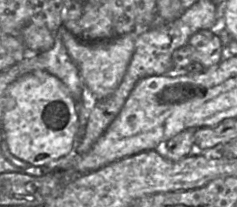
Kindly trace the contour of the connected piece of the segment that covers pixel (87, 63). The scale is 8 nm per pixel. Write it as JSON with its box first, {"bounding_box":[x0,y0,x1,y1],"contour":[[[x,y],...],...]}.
{"bounding_box":[59,27,136,101],"contour":[[[66,27],[59,29],[62,42],[78,68],[82,82],[97,101],[109,97],[120,85],[135,49],[136,32],[119,36],[109,41],[87,43],[76,38]]]}

